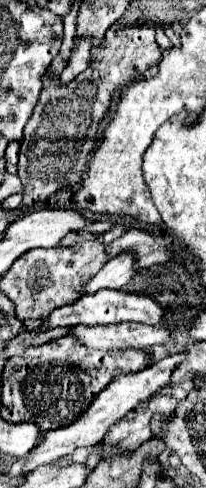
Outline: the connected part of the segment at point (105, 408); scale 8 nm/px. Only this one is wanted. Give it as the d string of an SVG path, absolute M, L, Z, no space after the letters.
M175 353L175 355L169 355L157 363L153 363L151 367L147 367L145 371L139 371L139 373L133 373L133 375L121 375L119 379L111 381L105 391L101 391L101 395L93 401L93 405L89 407L89 411L85 411L85 415L81 415L81 419L73 421L71 425L67 427L59 427L59 429L53 429L53 431L47 431L45 433L45 439L41 439L39 447L33 449L33 453L29 455L29 463L27 463L27 469L35 469L39 465L45 465L45 463L53 463L69 453L73 453L77 447L91 447L91 445L97 445L103 441L103 437L107 435L107 431L117 423L121 421L127 413L131 413L133 409L137 409L141 403L145 403L151 395L155 395L157 391L161 391L163 387L169 385L171 381L171 375L173 371L179 367L179 363L185 359L185 353Z

